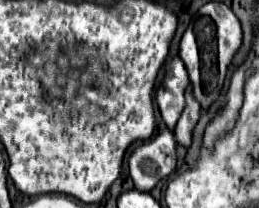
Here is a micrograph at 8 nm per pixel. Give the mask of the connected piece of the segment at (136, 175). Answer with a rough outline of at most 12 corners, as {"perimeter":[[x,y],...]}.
{"perimeter":[[172,131],[134,147],[128,171],[136,189],[150,191],[176,169]]}

